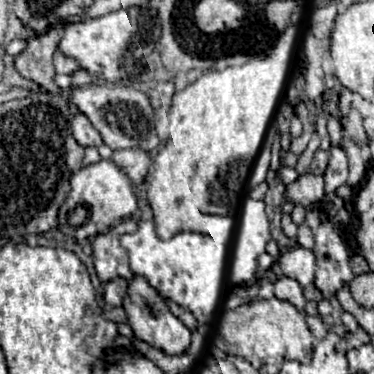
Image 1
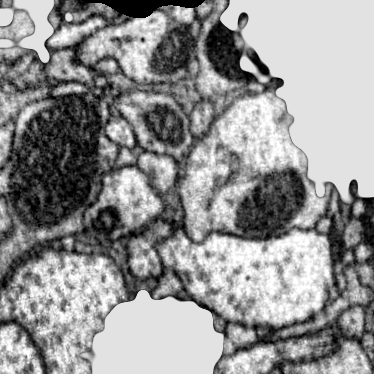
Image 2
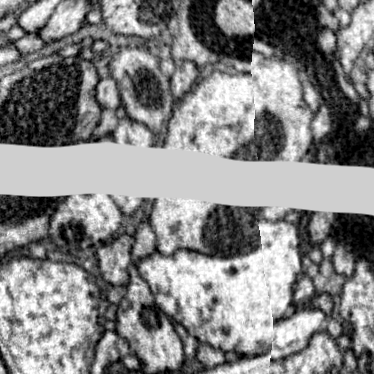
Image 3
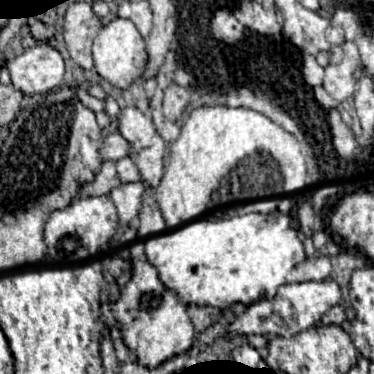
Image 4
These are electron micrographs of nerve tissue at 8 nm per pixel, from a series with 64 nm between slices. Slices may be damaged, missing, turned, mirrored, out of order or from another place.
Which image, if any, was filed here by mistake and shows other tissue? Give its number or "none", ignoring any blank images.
none

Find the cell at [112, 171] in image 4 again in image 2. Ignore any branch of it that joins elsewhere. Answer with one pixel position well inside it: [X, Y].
[127, 157]

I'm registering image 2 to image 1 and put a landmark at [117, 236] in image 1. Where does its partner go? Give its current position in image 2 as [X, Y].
[151, 236]

